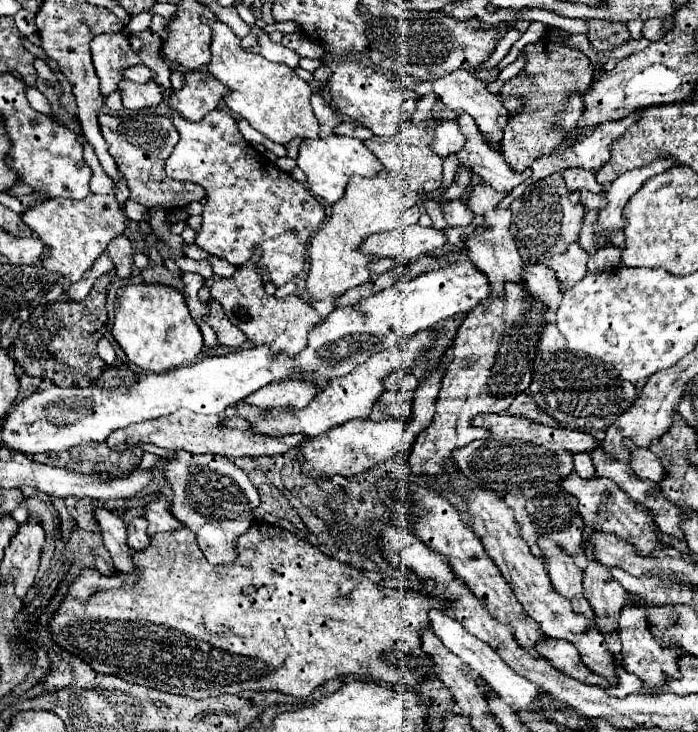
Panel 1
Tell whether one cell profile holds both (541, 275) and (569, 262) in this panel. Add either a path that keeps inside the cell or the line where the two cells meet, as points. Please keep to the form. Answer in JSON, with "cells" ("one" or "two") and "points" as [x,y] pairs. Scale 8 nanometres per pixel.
{"cells":"two","points":[[546,263],[546,265],[549,268],[552,268],[554,271],[556,271],[557,278],[562,282],[564,288]]}

